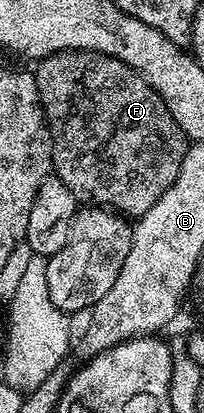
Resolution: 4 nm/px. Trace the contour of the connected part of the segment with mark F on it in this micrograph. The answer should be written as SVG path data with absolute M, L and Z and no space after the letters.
M75 50L43 56L36 65L35 75L37 89L41 95L41 105L45 111L45 121L49 124L49 133L53 143L53 172L67 186L67 190L71 190L78 201L84 202L86 205L112 208L114 212L119 212L126 218L140 218L143 214L147 214L147 210L151 210L151 206L155 206L155 202L159 202L159 198L163 198L163 194L171 186L171 182L175 182L175 178L179 174L179 166L183 166L187 147L185 131L179 126L179 122L175 122L175 118L171 118L171 110L167 110L163 98L159 98L157 91L135 69L102 52Z

